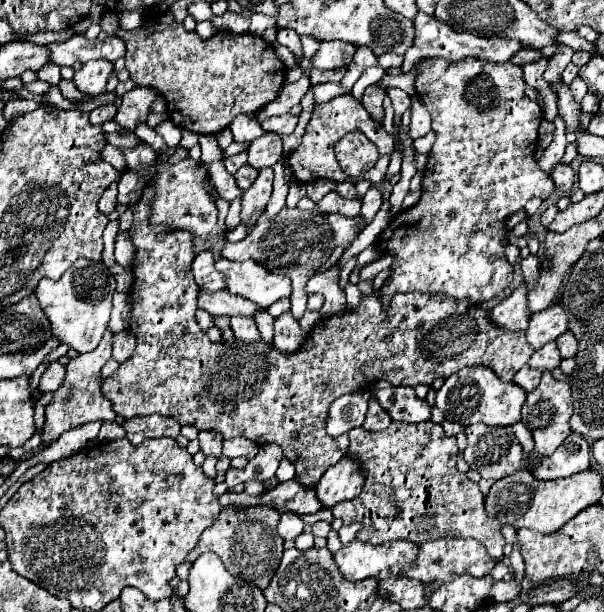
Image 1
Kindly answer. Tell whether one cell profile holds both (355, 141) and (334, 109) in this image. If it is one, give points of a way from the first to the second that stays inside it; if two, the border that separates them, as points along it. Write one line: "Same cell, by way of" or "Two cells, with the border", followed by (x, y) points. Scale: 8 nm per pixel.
Two cells, with the border (346, 173), (337, 162), (335, 146), (349, 132), (363, 131), (367, 138), (373, 141), (373, 144), (378, 148), (377, 163), (365, 174)

